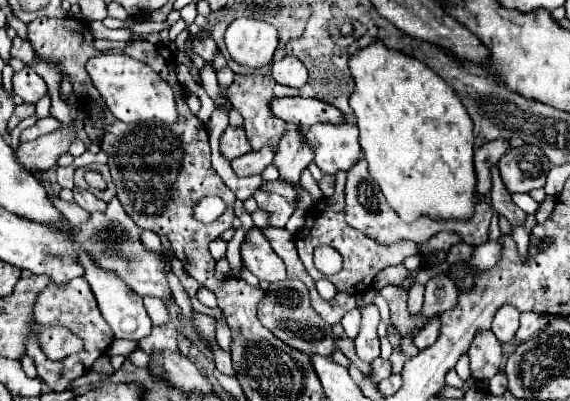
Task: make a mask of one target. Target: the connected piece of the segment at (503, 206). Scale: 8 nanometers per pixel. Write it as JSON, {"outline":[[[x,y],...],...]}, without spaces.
{"outline":[[[492,168],[492,206],[494,210],[504,216],[512,228],[522,226],[526,222],[526,212],[522,212],[510,198],[510,192],[506,190],[506,186],[502,184],[502,178],[498,174],[498,168]]]}

